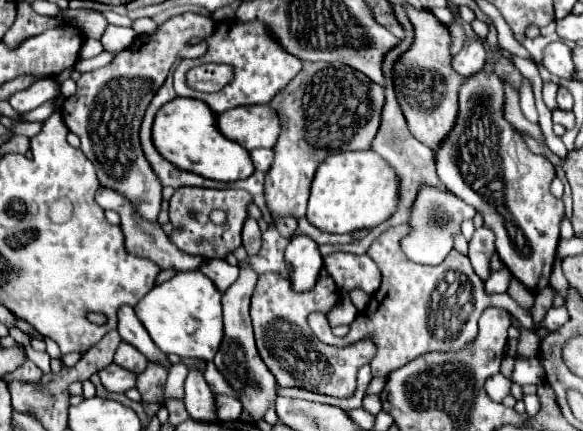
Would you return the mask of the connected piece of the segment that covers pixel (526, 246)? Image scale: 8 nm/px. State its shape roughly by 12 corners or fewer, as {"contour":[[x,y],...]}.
{"contour":[[465,79],[439,179],[491,225],[529,291],[549,287],[565,215],[555,167]]}

